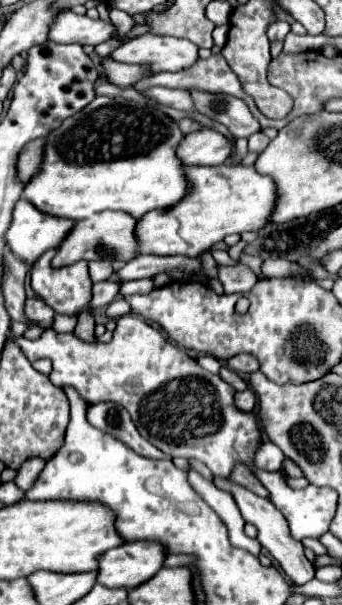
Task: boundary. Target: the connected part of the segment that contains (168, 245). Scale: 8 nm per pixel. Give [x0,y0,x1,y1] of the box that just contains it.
[135,164,275,256]

